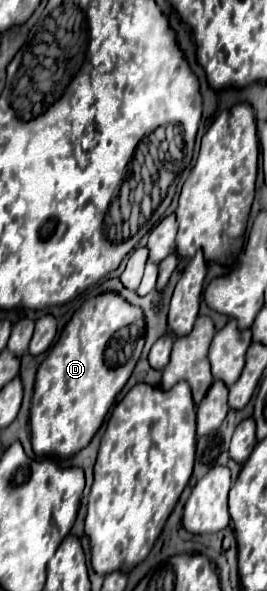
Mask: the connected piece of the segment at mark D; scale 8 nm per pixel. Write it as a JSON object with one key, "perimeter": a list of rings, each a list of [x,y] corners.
{"perimeter":[[[105,292],[83,302],[83,306],[67,322],[59,340],[55,342],[55,346],[51,348],[51,352],[37,370],[35,394],[31,402],[31,442],[37,456],[57,454],[69,458],[89,444],[89,440],[103,424],[109,408],[113,406],[115,396],[129,380],[141,356],[143,344],[145,344],[145,316],[141,308],[129,304],[115,292]]]}

